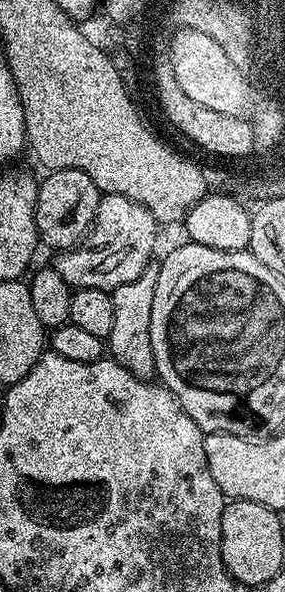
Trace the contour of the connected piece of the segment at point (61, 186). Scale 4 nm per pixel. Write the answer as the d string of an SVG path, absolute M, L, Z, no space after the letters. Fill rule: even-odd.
M53 170L45 173L39 179L38 200L36 201L36 223L40 233L40 241L46 247L49 246L52 252L70 250L80 245L92 221L96 219L98 204L102 197L100 190L86 176L86 172L77 170Z

